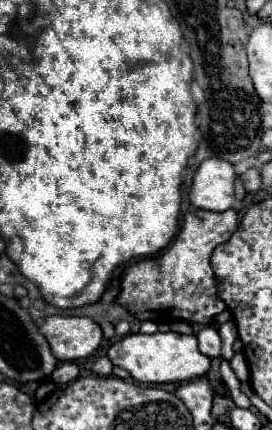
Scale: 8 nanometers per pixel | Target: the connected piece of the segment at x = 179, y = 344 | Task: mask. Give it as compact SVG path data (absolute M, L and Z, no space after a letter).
M156 332L156 334L128 334L120 342L112 344L108 358L114 366L120 366L142 384L162 382L186 382L196 376L204 376L210 370L210 358L198 350L196 336L178 332Z

